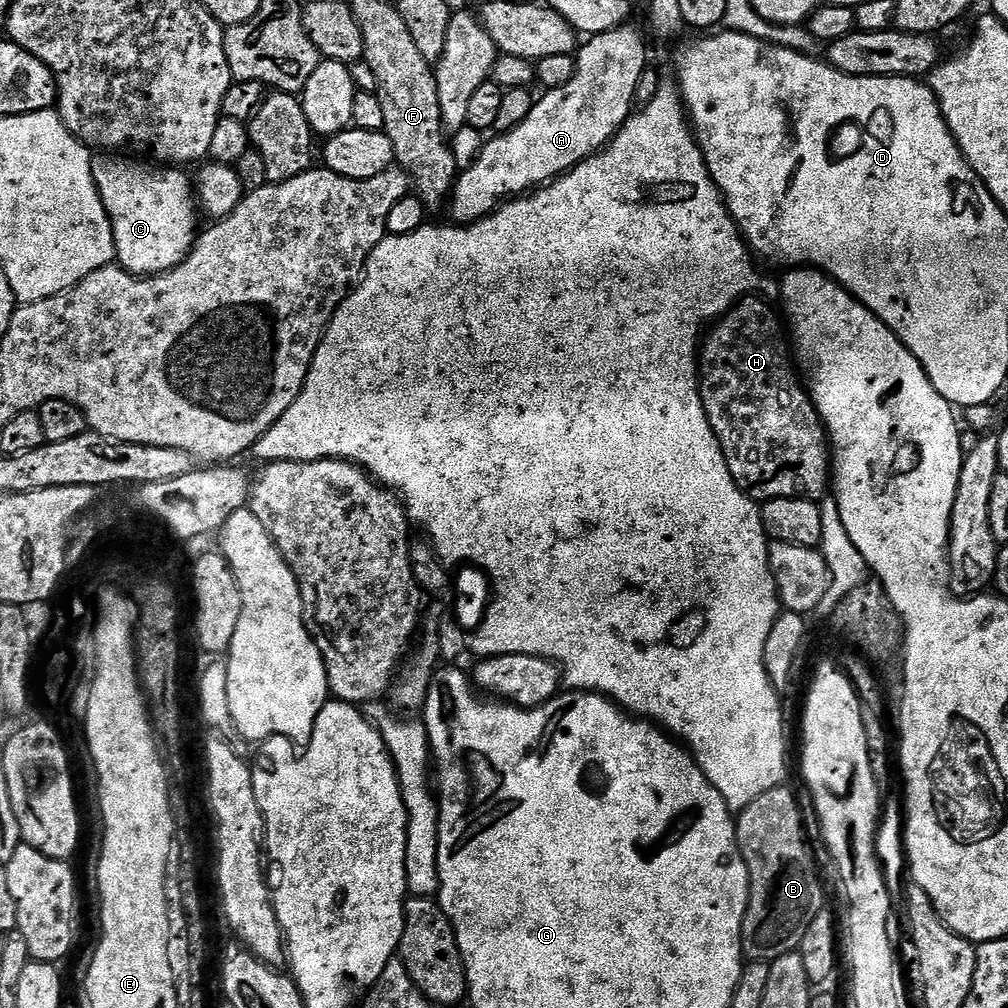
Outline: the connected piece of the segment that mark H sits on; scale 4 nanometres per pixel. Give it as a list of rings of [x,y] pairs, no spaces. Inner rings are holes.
[[[764,298],[741,299],[735,308],[729,310],[725,316],[720,317],[719,320],[715,321],[715,323],[707,329],[698,353],[700,397],[704,403],[706,418],[714,430],[718,442],[722,446],[724,457],[728,463],[728,469],[737,486],[745,490],[751,490],[750,495],[752,499],[757,502],[773,500],[774,498],[794,498],[795,496],[800,496],[803,500],[816,500],[817,498],[823,497],[830,488],[830,444],[826,439],[826,429],[820,422],[820,416],[817,414],[816,408],[812,405],[811,395],[807,387],[802,383],[797,369],[794,367],[794,360],[790,355],[790,344],[786,339],[785,325],[782,323],[778,312],[778,317],[776,317],[775,310],[767,303],[771,304]]]

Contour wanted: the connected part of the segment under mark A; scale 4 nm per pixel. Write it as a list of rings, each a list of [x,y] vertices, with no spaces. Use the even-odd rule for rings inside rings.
[[[621,26],[618,28],[610,28],[606,32],[600,32],[597,36],[588,36],[587,39],[579,45],[578,51],[575,53],[574,59],[576,62],[576,69],[570,78],[570,82],[566,82],[566,86],[561,88],[550,88],[543,93],[544,97],[537,99],[532,105],[530,114],[526,114],[526,118],[522,118],[522,122],[518,122],[518,126],[514,126],[508,132],[502,132],[493,135],[493,140],[489,139],[482,148],[480,155],[468,168],[463,169],[456,178],[455,186],[450,195],[450,208],[452,206],[452,216],[457,225],[463,226],[466,224],[473,224],[475,220],[481,220],[483,216],[489,216],[495,212],[501,204],[505,203],[509,198],[519,198],[545,184],[550,180],[556,179],[558,176],[569,172],[574,166],[578,166],[586,158],[590,158],[595,152],[599,152],[612,141],[618,134],[618,130],[627,122],[628,117],[634,111],[636,104],[636,91],[638,90],[638,78],[642,78],[642,70],[649,67],[650,60],[648,60],[648,48],[644,45],[644,40],[640,37],[640,32],[633,26]]]

